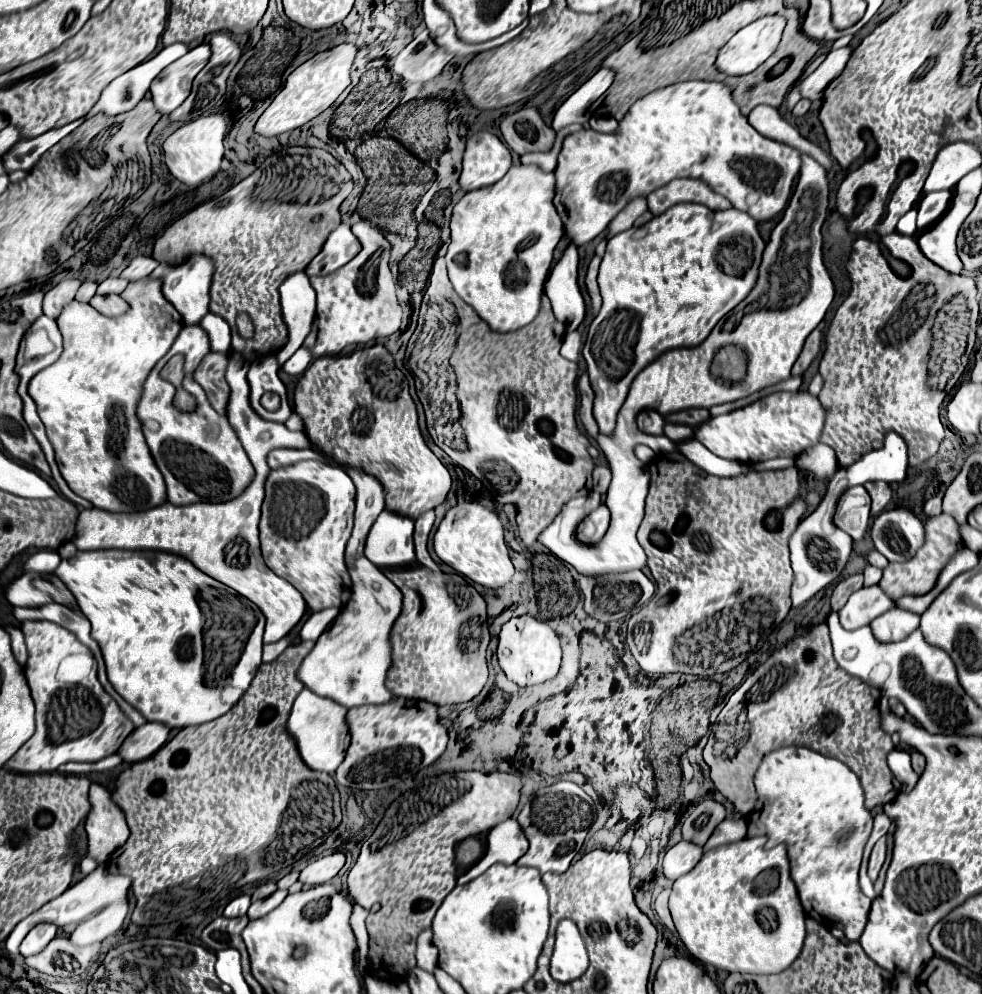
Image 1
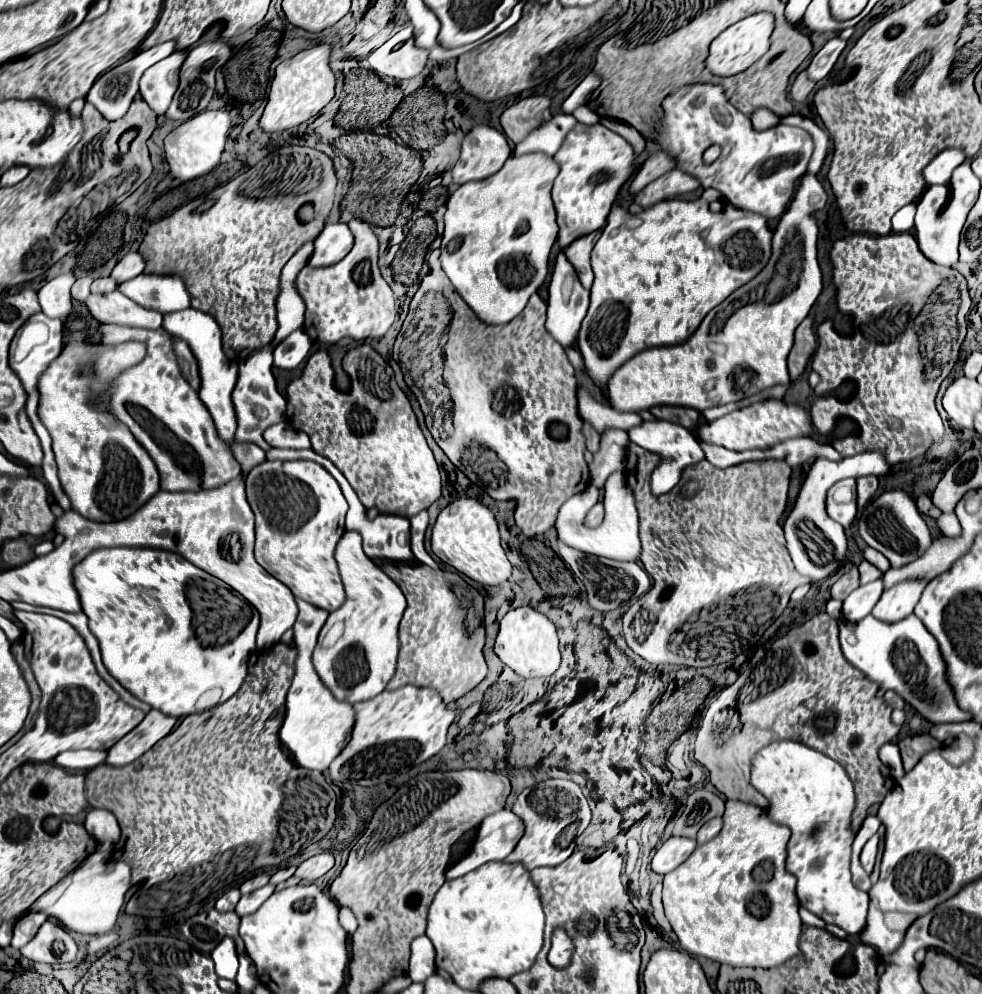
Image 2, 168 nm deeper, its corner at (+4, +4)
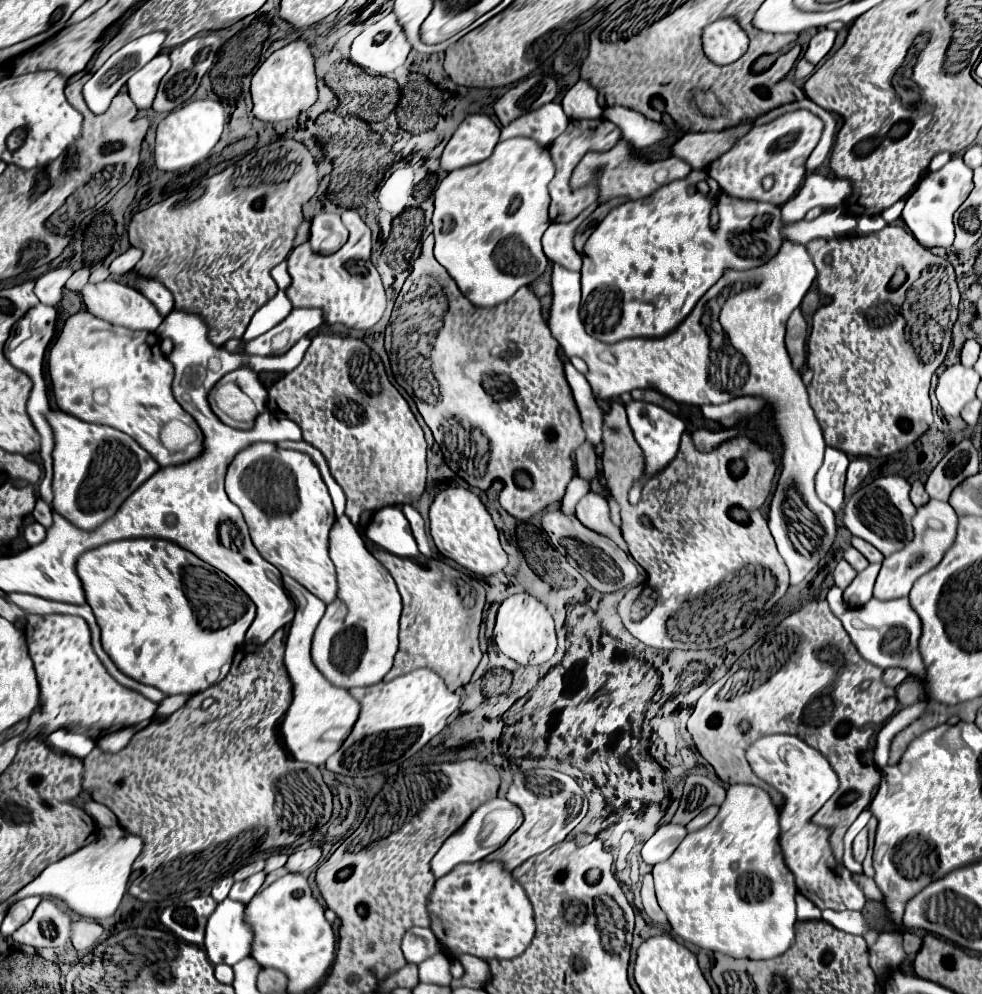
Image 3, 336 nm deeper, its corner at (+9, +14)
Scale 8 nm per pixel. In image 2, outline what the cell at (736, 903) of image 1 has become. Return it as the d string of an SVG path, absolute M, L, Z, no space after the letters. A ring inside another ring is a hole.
M728 800L726 802L726 812L724 812L724 828L722 832L718 834L718 838L698 846L692 856L682 864L678 866L674 872L666 874L664 878L664 910L666 910L666 918L670 920L680 944L692 952L692 954L700 954L700 956L706 956L710 960L716 960L720 964L730 964L730 966L754 966L754 968L774 968L774 966L780 966L784 964L788 958L792 958L794 954L798 954L798 940L800 940L800 930L802 930L802 920L798 916L798 898L796 898L796 878L786 872L786 844L788 844L788 838L790 838L790 830L786 826L780 826L780 824L774 824L764 812L762 808L758 806L752 806L752 804L744 804L744 802L734 802L734 800Z

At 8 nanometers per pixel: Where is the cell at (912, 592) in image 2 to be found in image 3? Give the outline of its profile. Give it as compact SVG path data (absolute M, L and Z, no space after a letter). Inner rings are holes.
M929 500L925 506L917 508L917 514L913 516L913 540L901 548L899 552L887 556L883 560L881 572L877 576L875 582L875 592L873 596L879 600L893 600L893 598L903 598L909 594L913 582L927 574L931 568L935 568L943 554L951 548L951 544L955 542L957 535L957 514L955 510L949 506L949 502L939 502L939 500Z

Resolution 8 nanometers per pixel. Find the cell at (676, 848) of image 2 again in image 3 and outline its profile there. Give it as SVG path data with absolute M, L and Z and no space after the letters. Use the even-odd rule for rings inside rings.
M665 824L661 826L641 848L641 858L645 864L655 866L657 862L667 860L675 848L679 846L679 842L685 838L687 830L685 826L677 826L677 824Z

